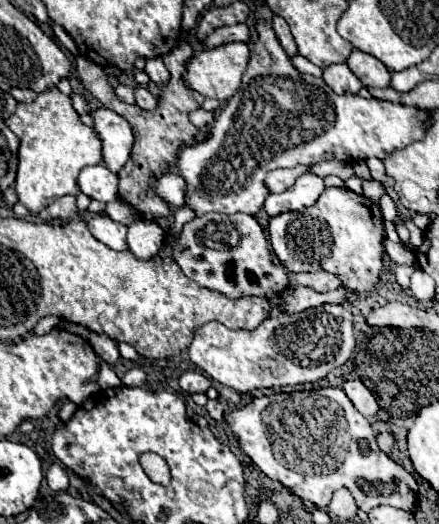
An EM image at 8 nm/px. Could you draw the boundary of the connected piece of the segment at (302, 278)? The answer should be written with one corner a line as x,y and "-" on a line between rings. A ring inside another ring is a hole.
314,271
314,273
298,273
294,275
294,281
298,285
310,287
318,293
326,293
332,289
338,289
342,285
342,281
338,281
338,277
334,277
334,273
326,273
326,271

